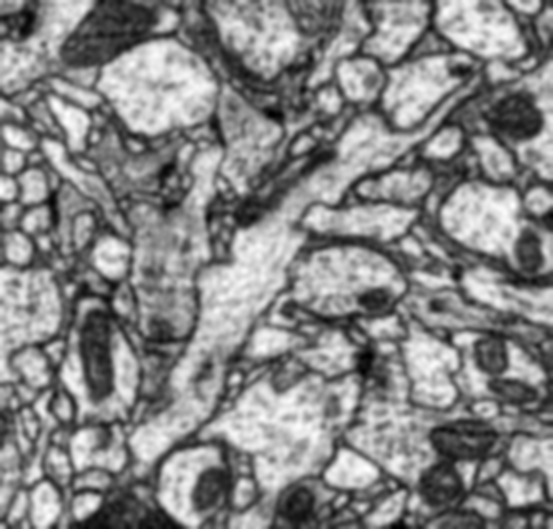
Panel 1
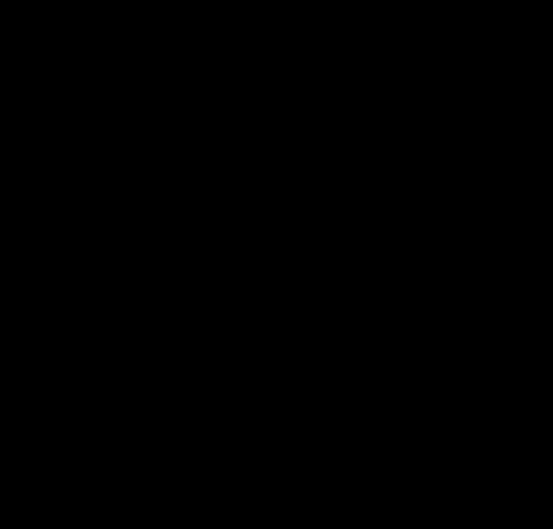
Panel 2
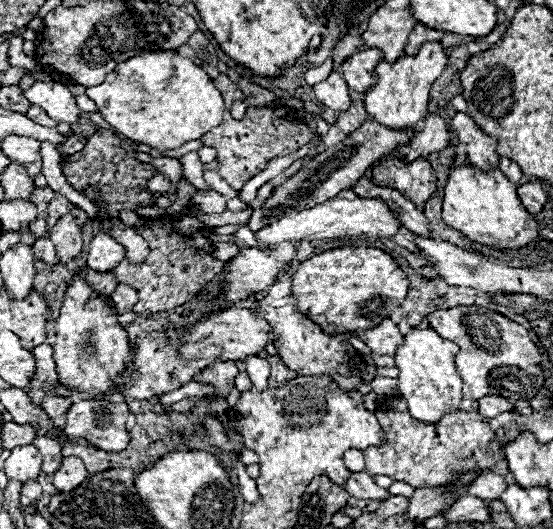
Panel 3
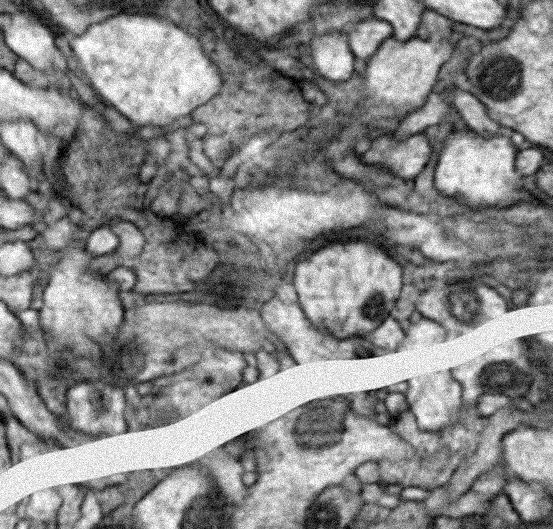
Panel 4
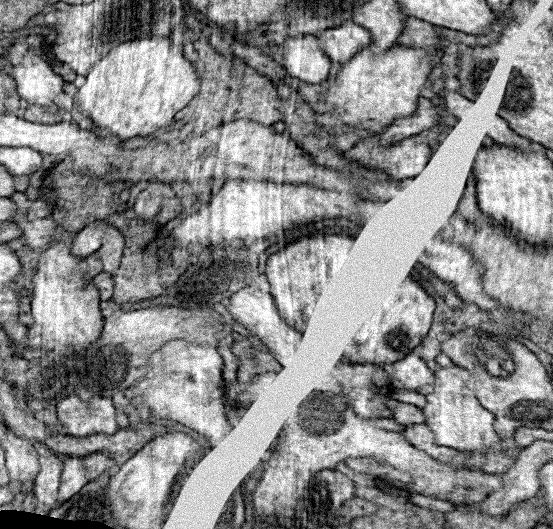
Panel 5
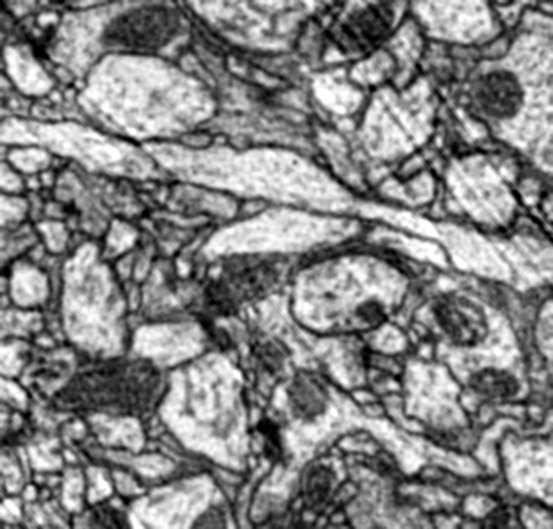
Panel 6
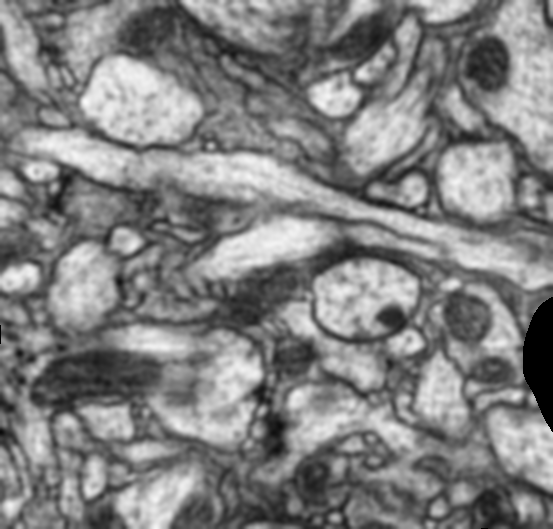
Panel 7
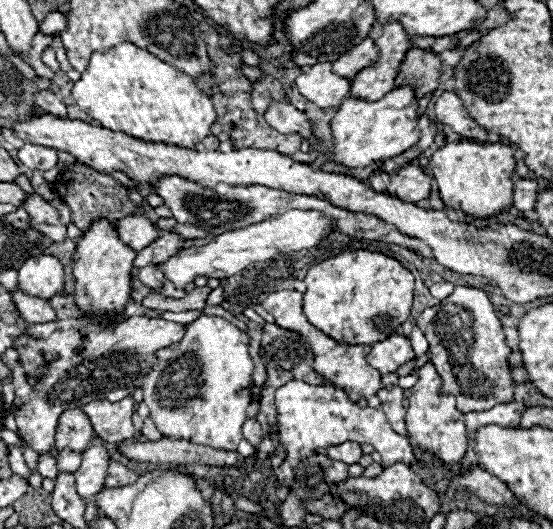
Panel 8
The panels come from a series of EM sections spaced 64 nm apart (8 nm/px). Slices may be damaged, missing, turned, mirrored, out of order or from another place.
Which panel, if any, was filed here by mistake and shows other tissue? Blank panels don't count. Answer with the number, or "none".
none

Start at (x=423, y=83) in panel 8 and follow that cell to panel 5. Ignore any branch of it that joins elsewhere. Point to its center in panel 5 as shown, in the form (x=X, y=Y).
(x=419, y=34)

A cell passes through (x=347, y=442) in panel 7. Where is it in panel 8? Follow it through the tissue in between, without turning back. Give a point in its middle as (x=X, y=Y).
(x=350, y=452)

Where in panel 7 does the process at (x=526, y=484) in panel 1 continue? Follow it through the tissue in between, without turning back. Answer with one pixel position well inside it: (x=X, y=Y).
(x=532, y=510)

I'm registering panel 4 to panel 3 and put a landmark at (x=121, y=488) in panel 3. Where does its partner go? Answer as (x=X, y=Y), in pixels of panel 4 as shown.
(x=127, y=520)

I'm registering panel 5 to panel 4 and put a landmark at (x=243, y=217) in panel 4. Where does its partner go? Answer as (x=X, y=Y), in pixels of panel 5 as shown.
(x=219, y=215)

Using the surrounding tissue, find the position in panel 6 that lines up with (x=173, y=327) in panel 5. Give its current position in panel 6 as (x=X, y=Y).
(x=199, y=341)

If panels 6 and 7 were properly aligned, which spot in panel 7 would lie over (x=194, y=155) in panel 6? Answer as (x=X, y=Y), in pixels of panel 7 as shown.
(x=189, y=165)

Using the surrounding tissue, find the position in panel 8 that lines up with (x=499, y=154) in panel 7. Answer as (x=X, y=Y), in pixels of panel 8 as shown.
(x=501, y=159)

